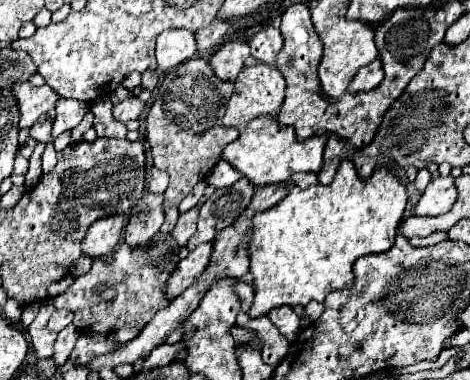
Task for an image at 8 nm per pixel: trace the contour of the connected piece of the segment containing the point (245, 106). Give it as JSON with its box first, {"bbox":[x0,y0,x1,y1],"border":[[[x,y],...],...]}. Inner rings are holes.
{"bbox":[224,64,286,130],"border":[[[258,64],[252,68],[242,68],[238,78],[236,78],[236,88],[234,94],[226,106],[226,114],[224,114],[224,126],[232,126],[236,130],[242,130],[250,120],[270,114],[276,116],[280,112],[282,100],[284,100],[284,90],[286,90],[286,82],[284,76],[268,64]]]}

